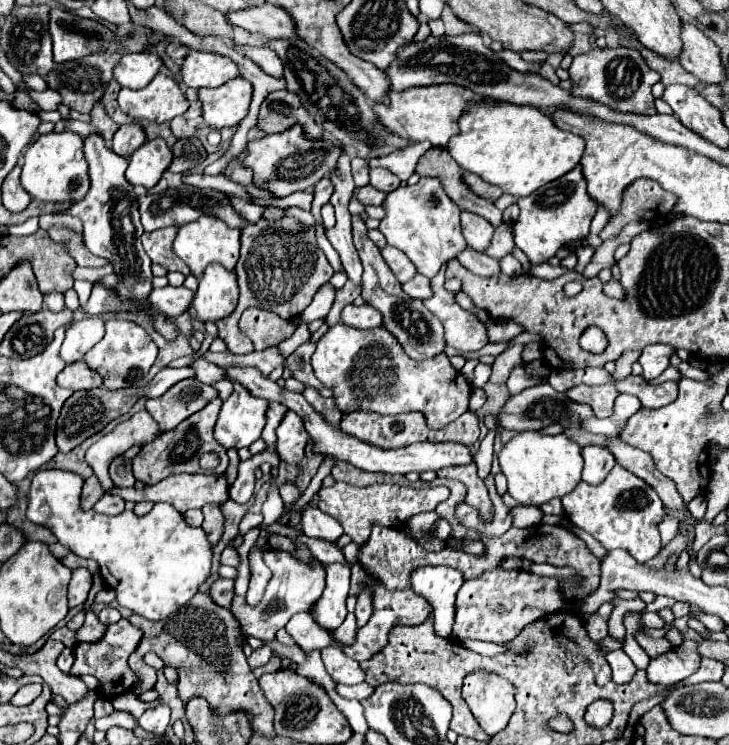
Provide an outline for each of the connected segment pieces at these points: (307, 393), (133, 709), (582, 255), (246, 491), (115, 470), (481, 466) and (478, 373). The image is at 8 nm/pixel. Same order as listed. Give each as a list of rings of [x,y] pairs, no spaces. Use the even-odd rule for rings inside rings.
[[[306,386],[303,396],[320,413],[324,419],[335,429],[340,429],[342,413],[337,410],[333,397],[324,398],[313,387]]]
[[[127,691],[124,694],[116,696],[112,700],[113,708],[115,710],[124,710],[131,713],[135,719],[139,719],[140,716],[148,708],[154,708],[160,703],[160,699],[151,702],[145,703],[138,699],[138,697],[132,692]]]
[[[585,241],[579,248],[575,250],[577,256],[577,265],[575,266],[575,271],[579,274],[582,274],[585,266],[591,261],[591,258],[594,255],[595,250],[589,246],[589,244]]]
[[[267,450],[253,454],[249,460],[243,460],[239,464],[239,476],[233,482],[233,486],[229,488],[229,496],[235,502],[249,502],[249,498],[253,496],[253,486],[255,486],[255,470],[263,462],[273,462],[273,460],[277,460],[275,452],[267,452]]]
[[[117,456],[111,462],[109,476],[111,476],[115,486],[133,486],[135,484],[135,476],[133,476],[133,470],[131,470],[131,460],[125,460],[121,456]]]
[[[495,422],[487,424],[489,434],[483,438],[479,452],[475,454],[475,466],[479,470],[479,478],[487,478],[491,474],[491,456],[493,456],[493,440],[495,440]]]
[[[479,364],[479,366],[475,368],[473,386],[483,386],[483,384],[489,380],[489,376],[491,376],[491,366],[487,366],[487,364]]]

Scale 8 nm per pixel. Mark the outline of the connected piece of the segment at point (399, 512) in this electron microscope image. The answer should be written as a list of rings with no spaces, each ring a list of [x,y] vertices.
[[[335,482],[331,488],[319,490],[319,508],[333,516],[345,530],[347,536],[353,538],[355,544],[365,544],[371,526],[377,524],[405,524],[405,520],[419,512],[429,512],[437,504],[448,498],[450,491],[447,487],[437,486],[425,490],[413,490],[409,486],[395,484],[373,484],[367,488],[355,488],[343,482]]]

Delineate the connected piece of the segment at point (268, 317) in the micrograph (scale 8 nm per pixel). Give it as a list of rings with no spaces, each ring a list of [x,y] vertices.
[[[247,308],[240,318],[239,328],[251,338],[255,350],[279,346],[295,332],[295,324],[261,308]]]

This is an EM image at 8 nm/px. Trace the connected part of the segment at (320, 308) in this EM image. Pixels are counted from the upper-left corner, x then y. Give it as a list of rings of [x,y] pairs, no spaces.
[[[327,282],[327,284],[323,284],[323,286],[317,290],[313,302],[311,302],[311,304],[307,306],[307,310],[301,314],[303,322],[313,322],[313,320],[317,320],[317,318],[325,318],[327,312],[331,310],[333,300],[335,300],[335,288]]]

